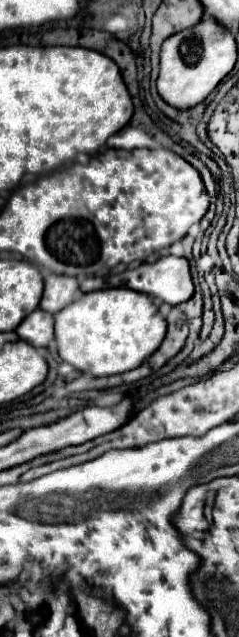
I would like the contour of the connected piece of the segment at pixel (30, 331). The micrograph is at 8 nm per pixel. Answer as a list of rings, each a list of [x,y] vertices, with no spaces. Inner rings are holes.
[[[34,309],[16,327],[16,333],[34,347],[46,347],[54,339],[54,317],[42,309]]]

